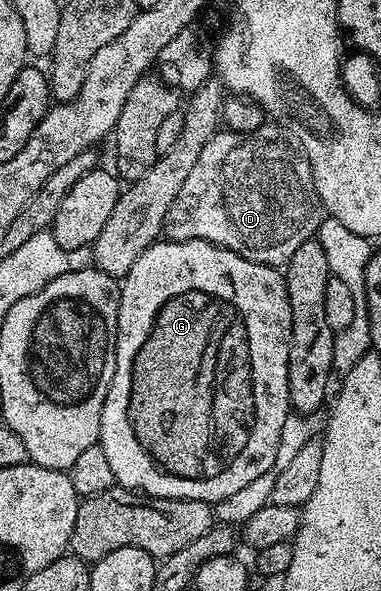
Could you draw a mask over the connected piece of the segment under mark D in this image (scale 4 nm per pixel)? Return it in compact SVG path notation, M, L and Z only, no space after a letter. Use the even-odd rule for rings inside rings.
M266 122L261 128L253 132L217 130L210 138L210 142L206 142L202 154L198 154L198 162L194 162L186 182L182 182L182 190L178 190L178 198L174 198L174 206L170 206L168 219L164 222L164 232L169 240L205 240L211 244L218 245L220 248L230 250L250 262L284 266L287 265L289 258L294 254L294 250L298 250L298 246L302 246L302 242L313 239L319 233L320 224L325 219L324 203L322 203L316 193L314 174L310 170L310 166L307 162L302 163L302 156L298 151L297 145L289 139L284 129L275 123Z

